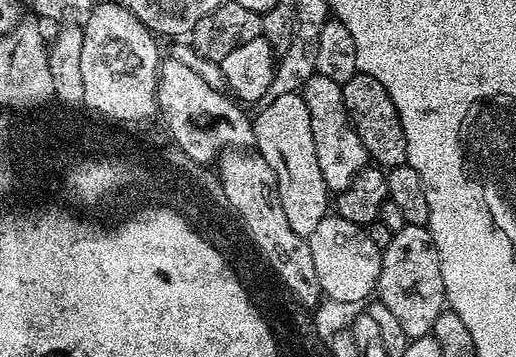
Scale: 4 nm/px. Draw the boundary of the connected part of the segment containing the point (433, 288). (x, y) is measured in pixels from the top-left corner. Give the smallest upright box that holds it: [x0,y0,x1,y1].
[375,224,447,340]

